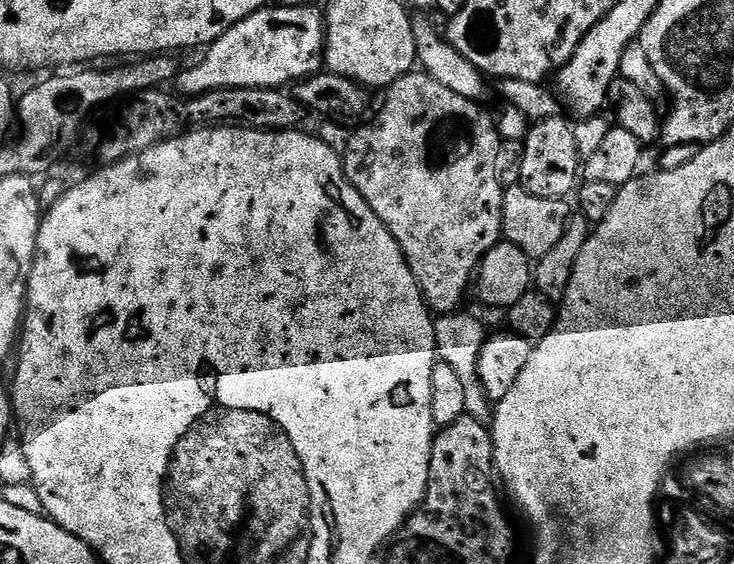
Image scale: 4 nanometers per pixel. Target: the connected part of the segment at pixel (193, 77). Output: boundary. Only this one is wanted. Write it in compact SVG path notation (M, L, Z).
M265 6L242 22L230 26L203 53L204 61L179 73L181 97L201 96L227 88L287 89L325 67L323 15L316 8Z

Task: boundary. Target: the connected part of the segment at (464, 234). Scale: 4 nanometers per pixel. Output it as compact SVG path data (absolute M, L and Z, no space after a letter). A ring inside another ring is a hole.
M423 70L407 72L402 78L389 84L383 96L384 101L381 102L376 117L369 124L361 123L355 129L357 132L349 138L348 149L343 149L344 173L347 174L348 181L352 183L354 190L358 190L358 194L362 194L362 198L370 206L370 210L374 210L374 214L378 214L378 218L386 226L386 230L390 230L390 234L394 234L394 238L418 282L425 304L433 313L452 314L459 309L456 307L463 302L464 295L470 292L476 269L484 261L486 253L502 240L504 230L502 202L504 201L505 185L500 184L500 176L496 173L496 163L500 160L500 136L496 133L495 122L480 109L481 105L477 101L467 100L462 98L462 94L453 94L451 90L446 90L446 86L434 82L434 78L430 78L428 73Z

